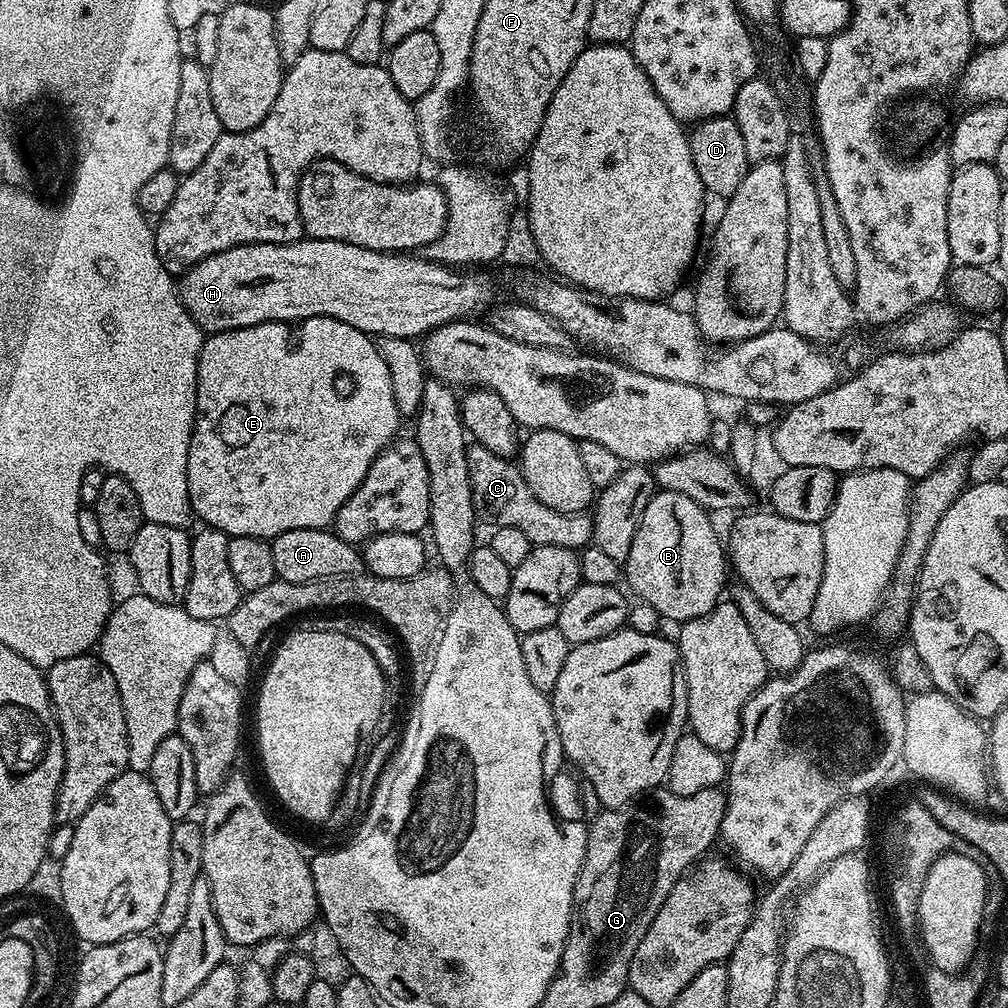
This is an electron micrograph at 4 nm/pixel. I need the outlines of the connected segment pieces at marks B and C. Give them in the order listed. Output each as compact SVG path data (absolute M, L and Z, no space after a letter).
M663 490L657 491L642 510L634 546L630 546L628 559L623 561L622 572L626 584L628 580L629 586L668 620L702 618L725 595L726 548L711 519L706 509L690 502L686 494Z
M472 442L468 446L468 469L477 517L484 519L485 516L496 528L514 526L514 530L522 530L534 546L566 546L579 550L592 544L593 517L584 512L559 512L542 506L511 459L495 456L486 446Z

